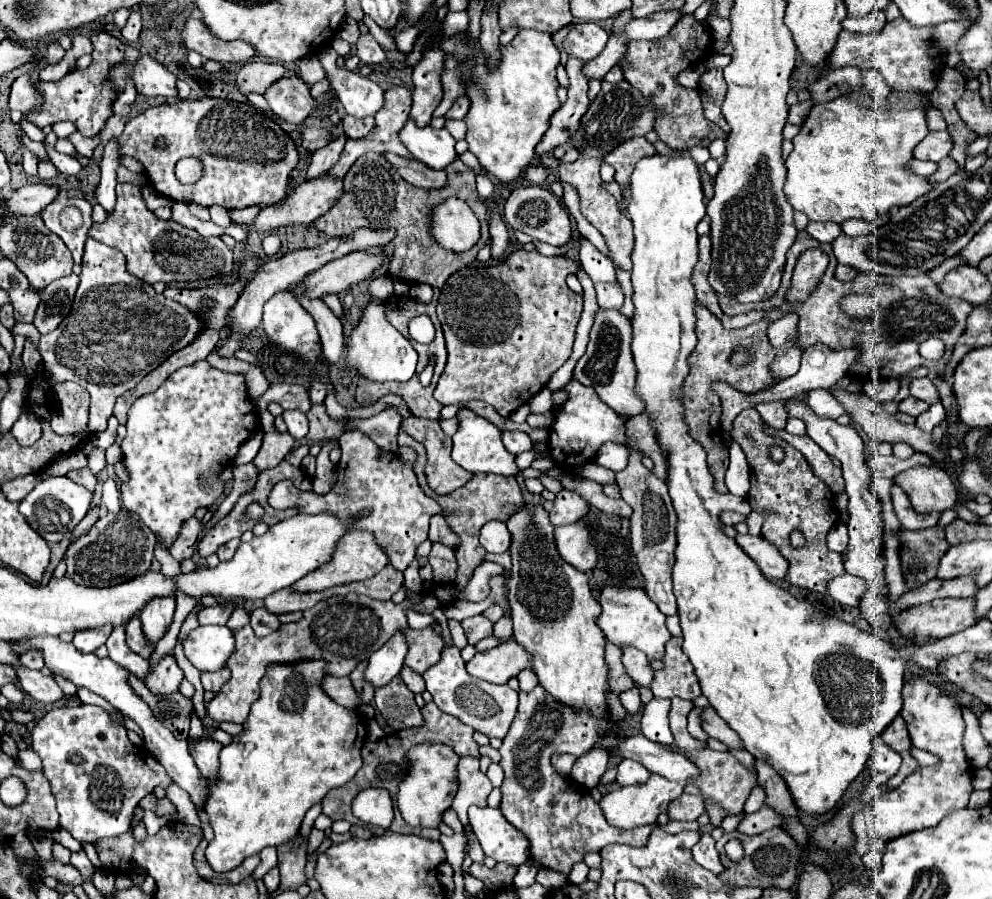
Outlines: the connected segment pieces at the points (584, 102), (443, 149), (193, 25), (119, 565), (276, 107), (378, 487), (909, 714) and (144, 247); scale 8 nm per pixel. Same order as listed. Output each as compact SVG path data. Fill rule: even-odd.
M569 58L567 66L565 66L567 76L571 80L571 86L567 90L567 102L553 114L549 130L545 132L539 146L535 148L537 156L551 154L557 146L565 144L571 138L571 134L577 130L577 126L581 124L581 118L583 118L585 110L589 108L587 80L581 76L583 74L581 66L583 66L581 60Z
M409 120L399 136L413 158L433 170L445 170L457 158L455 138L447 130L435 130L429 126L417 128L415 122Z
M189 18L183 30L183 44L189 50L199 52L203 58L207 60L215 60L215 62L249 62L253 60L257 54L253 50L253 46L249 46L243 40L235 40L235 42L225 42L219 40L217 36L209 34L209 28L205 26L205 22Z
M119 510L117 514L101 516L83 536L79 536L65 554L67 578L77 584L87 586L115 586L137 574L145 574L153 562L155 534L129 510Z
M285 76L277 80L267 88L265 98L275 116L293 124L303 124L317 106L309 86L299 76Z
M349 430L339 438L339 446L343 450L339 460L339 478L329 494L319 496L313 492L301 492L289 480L281 480L273 486L267 502L273 508L297 508L305 514L333 512L341 520L357 516L361 510L371 510L365 518L357 518L351 522L351 530L369 530L375 534L377 542L387 550L391 564L395 570L405 570L417 552L417 546L427 540L429 518L435 514L445 516L445 508L439 506L433 498L429 498L417 484L415 472L397 458L397 454L381 450L367 434L361 430Z
M913 680L903 686L901 716L907 722L911 744L939 756L939 762L927 768L919 766L899 788L881 796L867 810L867 822L875 828L875 834L887 842L915 830L937 826L949 812L965 808L969 804L969 794L973 792L973 770L963 750L965 722L961 718L961 704L939 686L927 680Z
M121 184L117 190L117 206L103 224L93 224L89 236L123 252L127 258L127 270L137 278L155 282L195 282L215 276L231 276L235 268L233 252L221 238L205 238L191 228L185 228L173 220L159 220L147 210L139 186Z

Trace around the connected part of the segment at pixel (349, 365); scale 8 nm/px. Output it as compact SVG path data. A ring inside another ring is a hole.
M371 300L359 324L353 328L345 342L345 370L357 372L371 382L407 382L415 374L415 366L417 352L413 350L411 342L385 320L383 300Z

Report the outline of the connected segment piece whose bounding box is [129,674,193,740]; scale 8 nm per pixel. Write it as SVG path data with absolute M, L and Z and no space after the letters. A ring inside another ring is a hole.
M133 674L129 678L129 684L149 704L149 708L155 714L155 718L161 720L173 732L175 738L179 738L179 740L187 740L189 738L189 716L193 712L193 704L191 704L189 698L181 696L179 692L175 692L171 696L165 696L165 698L157 698Z

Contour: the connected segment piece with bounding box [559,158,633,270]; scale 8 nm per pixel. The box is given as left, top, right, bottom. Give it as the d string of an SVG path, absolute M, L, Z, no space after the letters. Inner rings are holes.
M579 158L573 164L561 164L559 166L559 178L561 182L567 182L577 188L579 202L581 202L581 214L603 234L605 244L609 248L609 256L615 264L615 268L621 270L631 270L631 252L633 252L633 226L627 216L623 216L617 208L615 198L601 186L603 180L599 176L599 166L602 159L599 158Z

